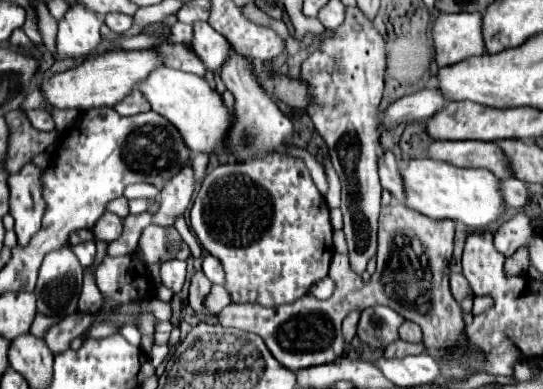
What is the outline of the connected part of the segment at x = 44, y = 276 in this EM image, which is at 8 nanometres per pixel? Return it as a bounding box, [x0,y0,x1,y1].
[35,246,83,318]

